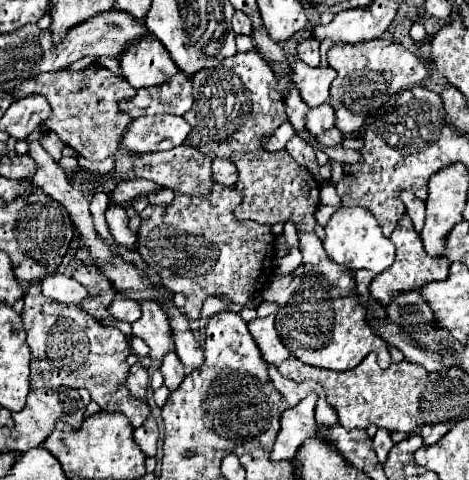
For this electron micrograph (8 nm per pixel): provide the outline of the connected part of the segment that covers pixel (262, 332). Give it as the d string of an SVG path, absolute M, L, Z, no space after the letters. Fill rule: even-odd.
M267 316L267 318L251 320L247 326L249 326L249 332L255 338L257 346L261 348L263 358L269 364L279 366L283 360L287 360L291 356L291 352L281 344L281 340L279 340L279 336L275 332L273 322L275 322L275 316Z

